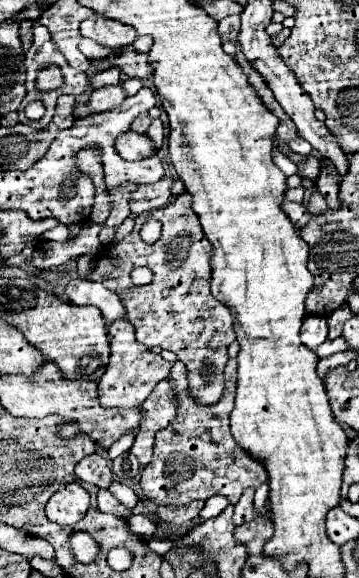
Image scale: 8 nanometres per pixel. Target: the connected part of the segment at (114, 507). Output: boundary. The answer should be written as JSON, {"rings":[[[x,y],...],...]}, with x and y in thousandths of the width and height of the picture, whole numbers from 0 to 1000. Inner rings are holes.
{"rings":[[[304,848],[273,849],[270,882],[298,889],[320,889],[320,893],[343,893],[343,896],[365,893],[365,882],[348,879],[337,869],[326,869],[326,862]]]}

